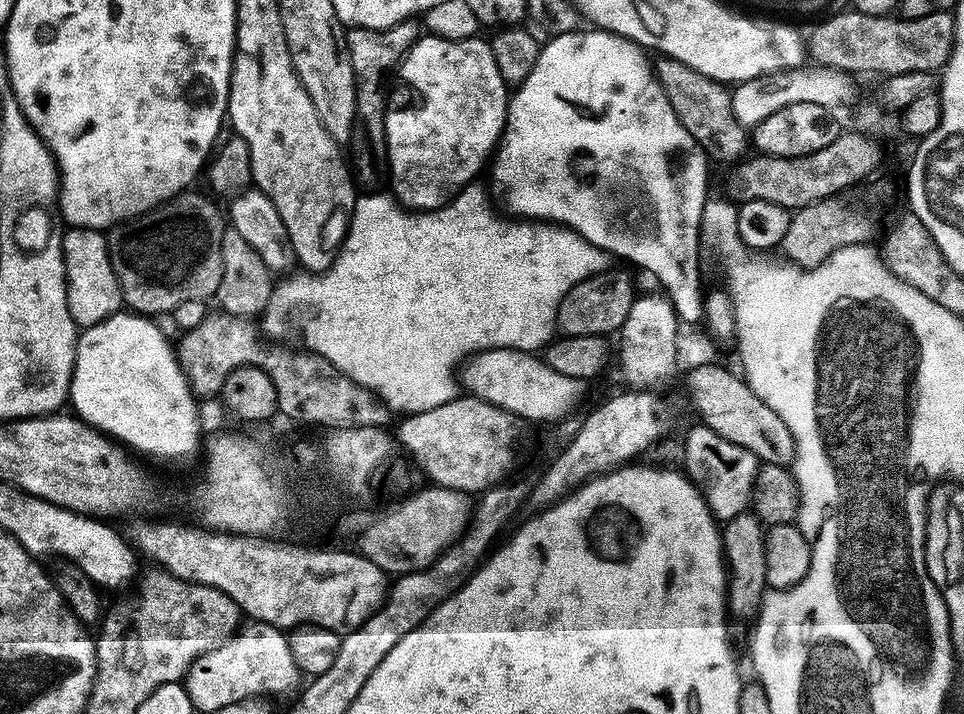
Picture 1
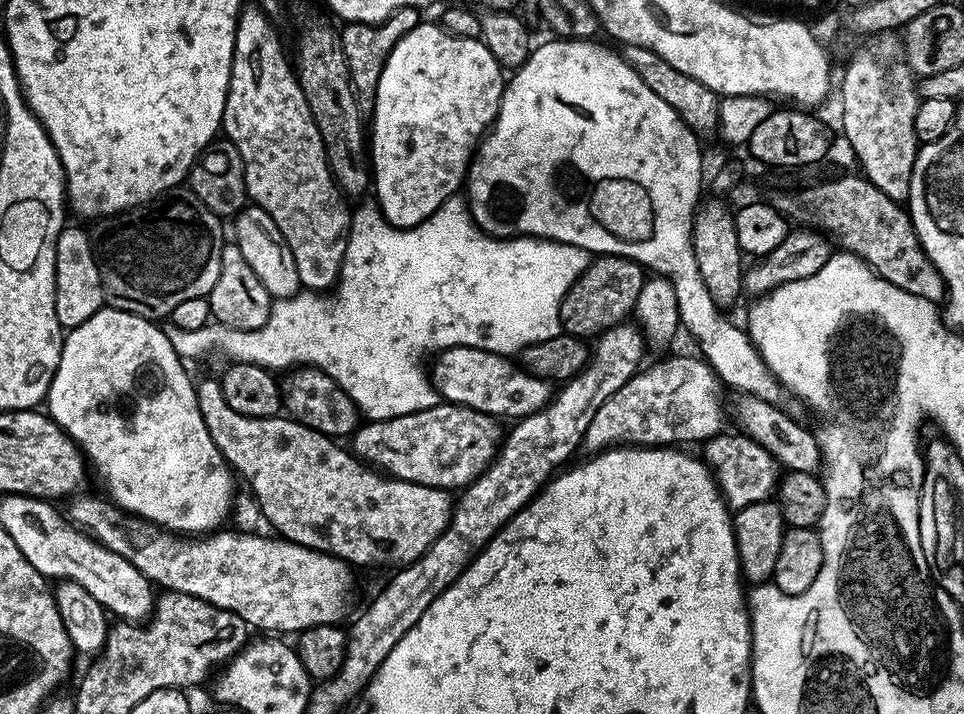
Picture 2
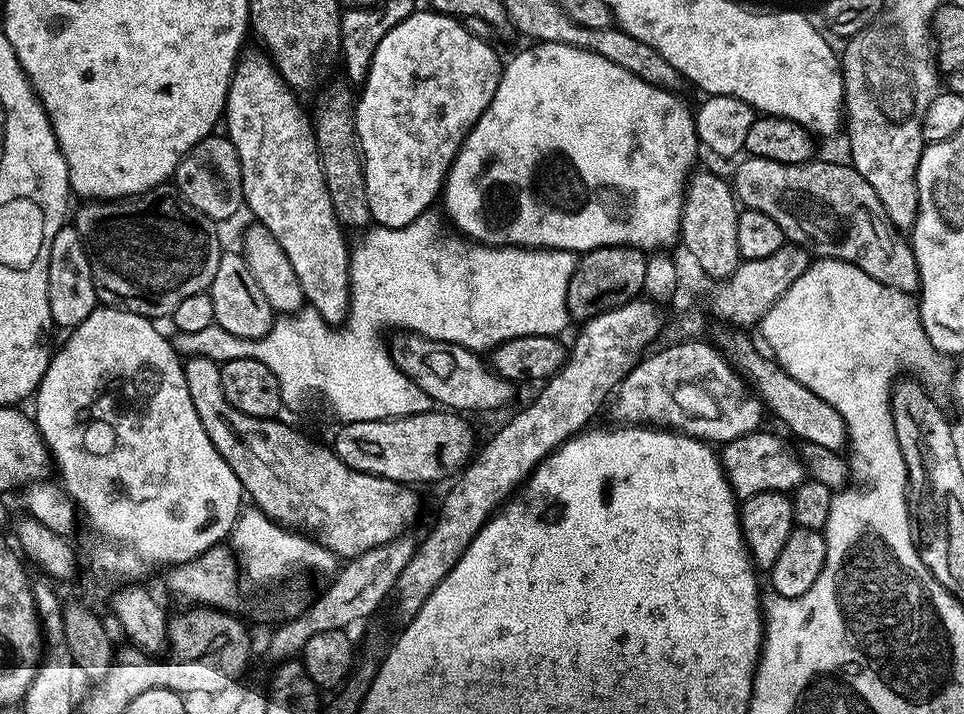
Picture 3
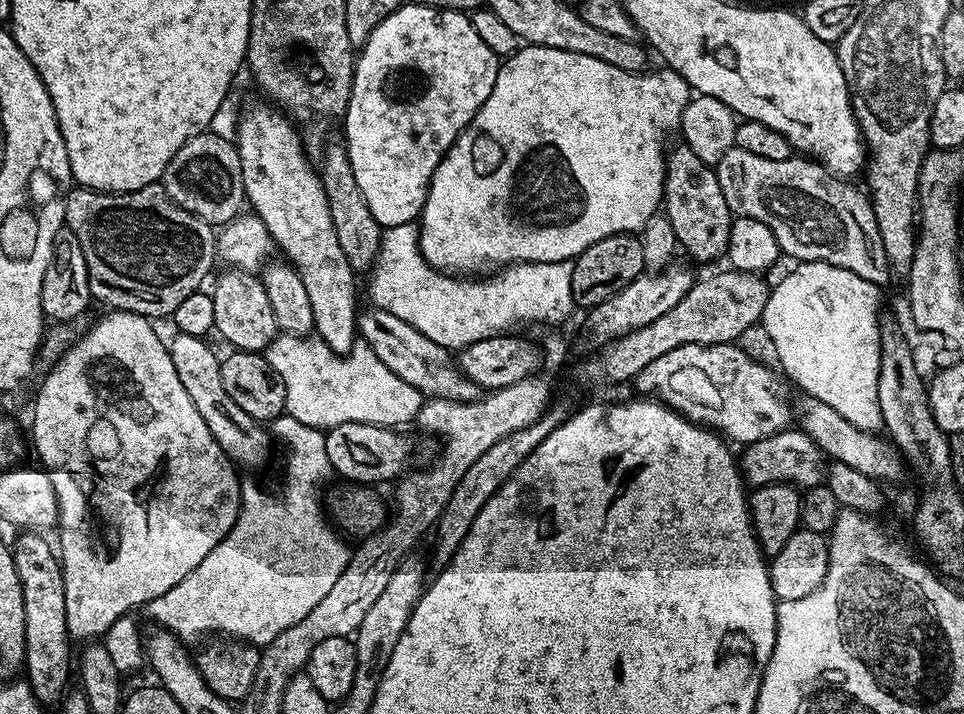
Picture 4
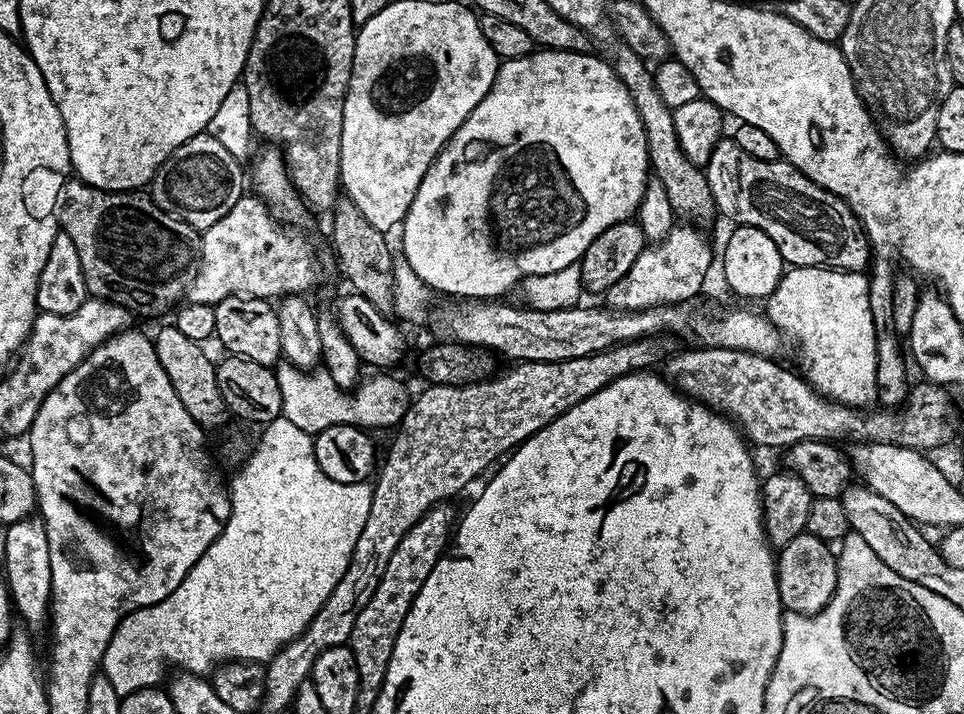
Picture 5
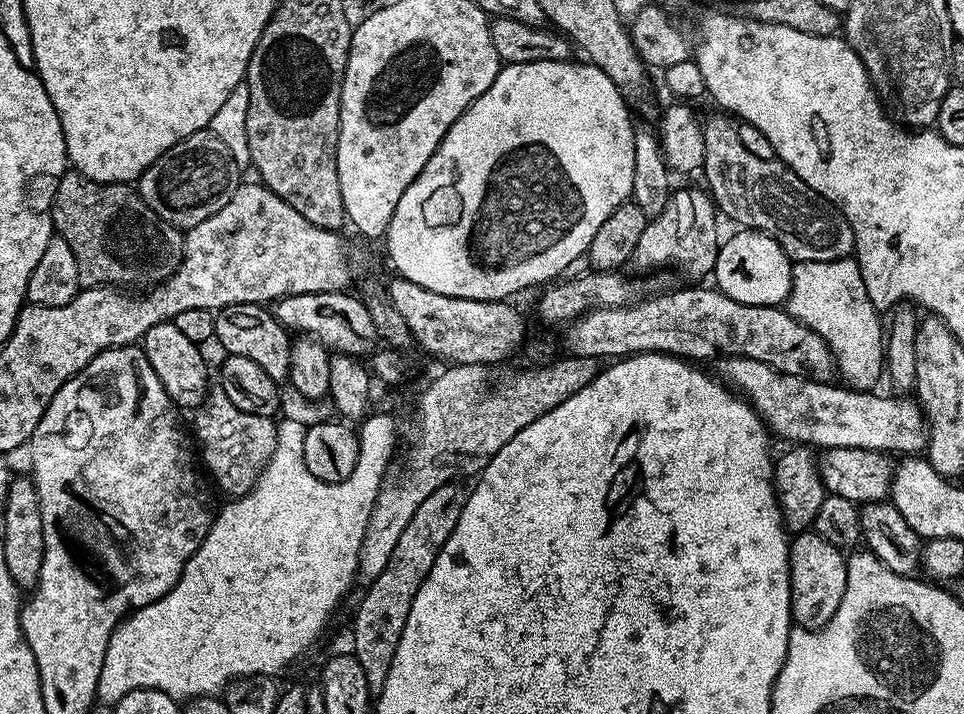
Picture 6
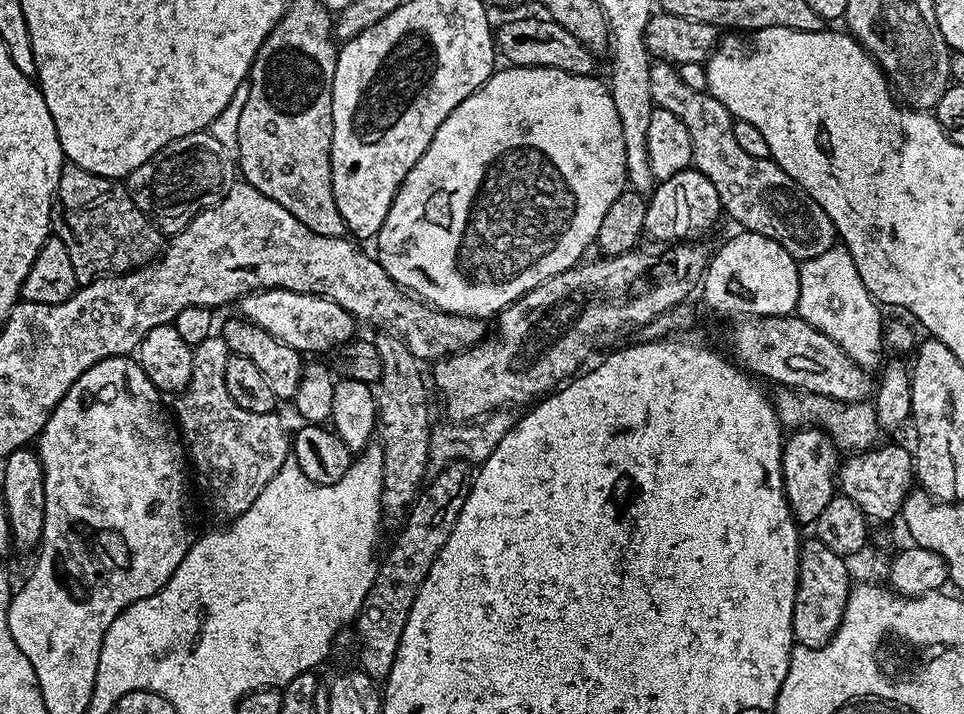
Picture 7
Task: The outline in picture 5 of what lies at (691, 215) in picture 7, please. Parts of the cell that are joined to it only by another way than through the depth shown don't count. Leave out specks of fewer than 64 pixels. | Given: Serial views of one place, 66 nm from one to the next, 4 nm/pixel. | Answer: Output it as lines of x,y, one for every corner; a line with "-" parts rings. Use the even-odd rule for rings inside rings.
680,222
672,227
666,234
666,238
649,243
638,254
634,260
634,266
614,286
610,286
607,292
603,293
602,300
607,307
613,310
626,312
637,312
643,308
656,308
660,304
682,304
692,302
704,288
704,279
712,268
712,248
708,240
703,236
699,227
688,222

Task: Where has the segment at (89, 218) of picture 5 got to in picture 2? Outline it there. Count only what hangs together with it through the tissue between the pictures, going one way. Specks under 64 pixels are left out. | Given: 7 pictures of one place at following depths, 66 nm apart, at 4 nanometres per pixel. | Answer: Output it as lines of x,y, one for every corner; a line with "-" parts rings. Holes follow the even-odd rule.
168,194
163,198
149,200
147,204
129,211
126,218
117,219
117,224
105,234
100,277
104,279
106,300
111,307
160,322
171,317
174,308
186,299
207,297
214,290
214,282
218,282
220,273
222,250
226,243
224,232
220,229
221,217
211,212
196,196
176,195

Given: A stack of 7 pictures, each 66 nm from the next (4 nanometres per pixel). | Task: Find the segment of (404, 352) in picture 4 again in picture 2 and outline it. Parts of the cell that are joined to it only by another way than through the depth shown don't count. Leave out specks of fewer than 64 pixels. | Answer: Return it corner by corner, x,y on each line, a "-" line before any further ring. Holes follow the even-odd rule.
445,348
435,353
436,361
430,364
430,383
436,390
436,395
441,401
450,404
461,404
467,408
473,408
493,418
500,416
512,416
519,418
529,416
539,408
543,408
550,399
549,381
540,376
532,376
513,362
509,357
499,356
496,352
487,352
477,348

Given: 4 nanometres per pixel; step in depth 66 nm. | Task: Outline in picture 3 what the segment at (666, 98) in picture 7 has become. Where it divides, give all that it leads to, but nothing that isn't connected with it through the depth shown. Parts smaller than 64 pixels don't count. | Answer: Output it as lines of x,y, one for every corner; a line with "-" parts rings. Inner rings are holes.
748,156
737,166
736,177
731,177
730,183
737,201
744,208
758,210
766,214
766,218
774,218
774,222
778,222
789,245
801,245
816,258
843,260
846,264
858,266
858,270
870,274
870,278
899,292
912,294
919,289
919,270
911,243
886,218
886,210
882,210
882,202
878,202
874,186
870,186
870,182
866,182
851,163
831,164
828,160
813,158
807,164
783,164

